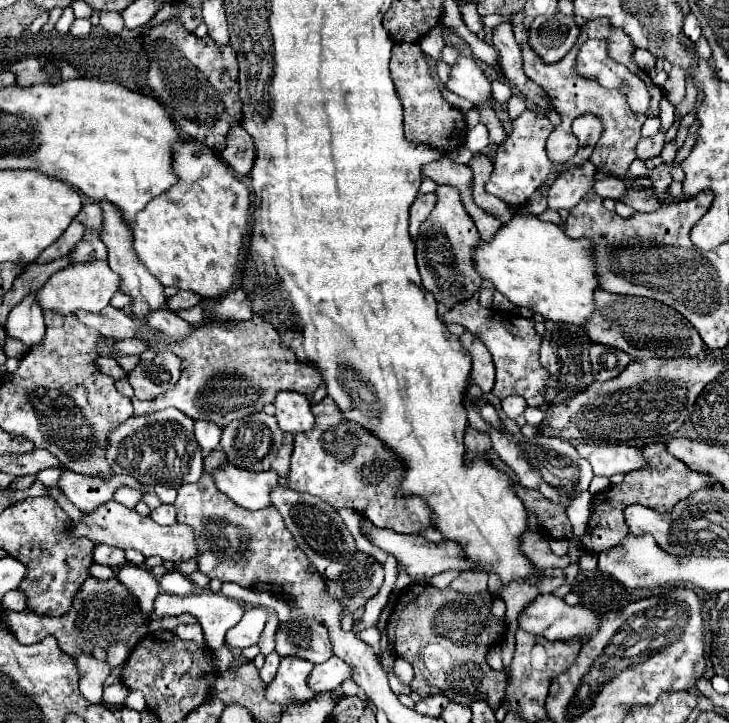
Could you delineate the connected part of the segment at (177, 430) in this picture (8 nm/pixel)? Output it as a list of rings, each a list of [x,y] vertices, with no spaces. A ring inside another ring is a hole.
[[[173,407],[145,417],[129,417],[109,433],[105,457],[115,473],[133,475],[145,485],[159,483],[177,489],[185,483],[195,483],[203,475],[203,451],[193,437],[193,427],[189,425],[193,425],[193,419]]]

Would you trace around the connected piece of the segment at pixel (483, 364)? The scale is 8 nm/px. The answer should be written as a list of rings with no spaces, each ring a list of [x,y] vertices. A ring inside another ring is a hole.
[[[465,331],[461,335],[461,343],[473,357],[471,383],[479,385],[483,391],[491,391],[493,383],[495,383],[495,365],[493,365],[489,349],[485,347],[483,341],[477,341],[477,337],[469,331]]]

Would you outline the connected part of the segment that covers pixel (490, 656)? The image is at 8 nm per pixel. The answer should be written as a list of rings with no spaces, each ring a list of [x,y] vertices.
[[[495,645],[489,653],[487,653],[487,665],[491,667],[491,669],[495,669],[495,671],[501,671],[503,669],[503,663],[501,663],[501,647],[499,645]]]

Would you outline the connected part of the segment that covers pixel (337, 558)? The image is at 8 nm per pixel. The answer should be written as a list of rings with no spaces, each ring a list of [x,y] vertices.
[[[275,487],[271,491],[271,503],[279,509],[287,529],[293,533],[299,549],[309,557],[311,565],[327,579],[337,577],[345,567],[345,561],[349,561],[349,557],[353,557],[353,553],[357,551],[355,539],[341,521],[339,513],[333,507],[325,505],[319,497],[313,497],[309,493],[297,493],[287,487]]]

